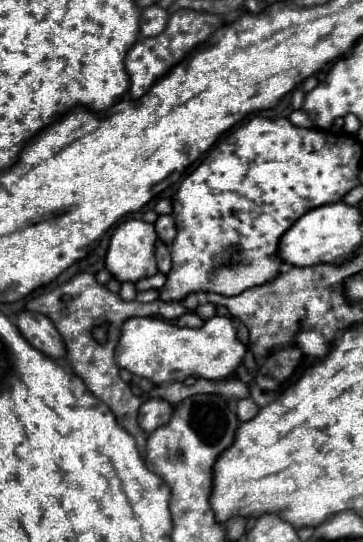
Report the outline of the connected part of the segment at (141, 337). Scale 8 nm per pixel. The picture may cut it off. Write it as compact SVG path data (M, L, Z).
M224 316L210 318L202 328L178 328L162 318L130 318L122 324L114 358L120 368L162 384L182 382L188 376L222 380L242 364L244 354L246 346L236 338L234 322Z

